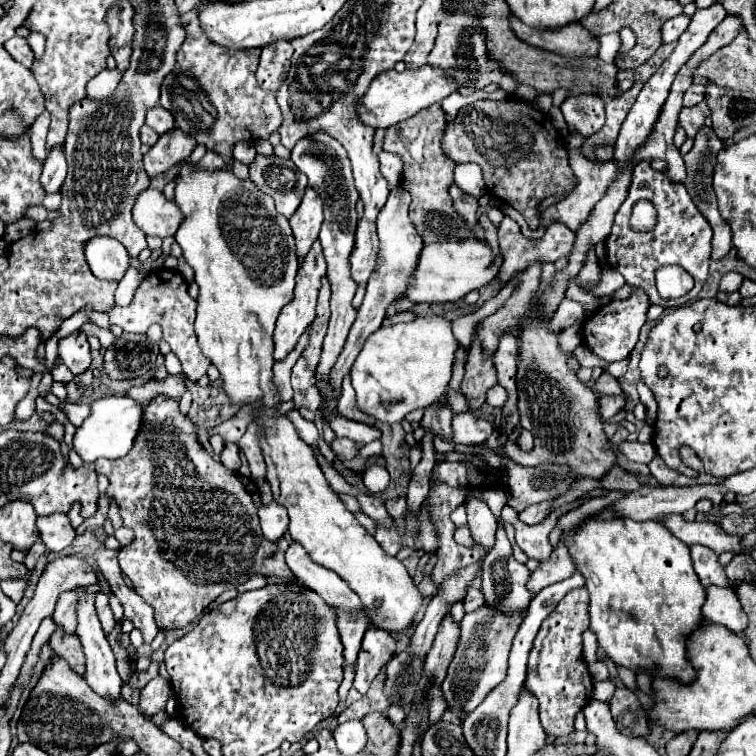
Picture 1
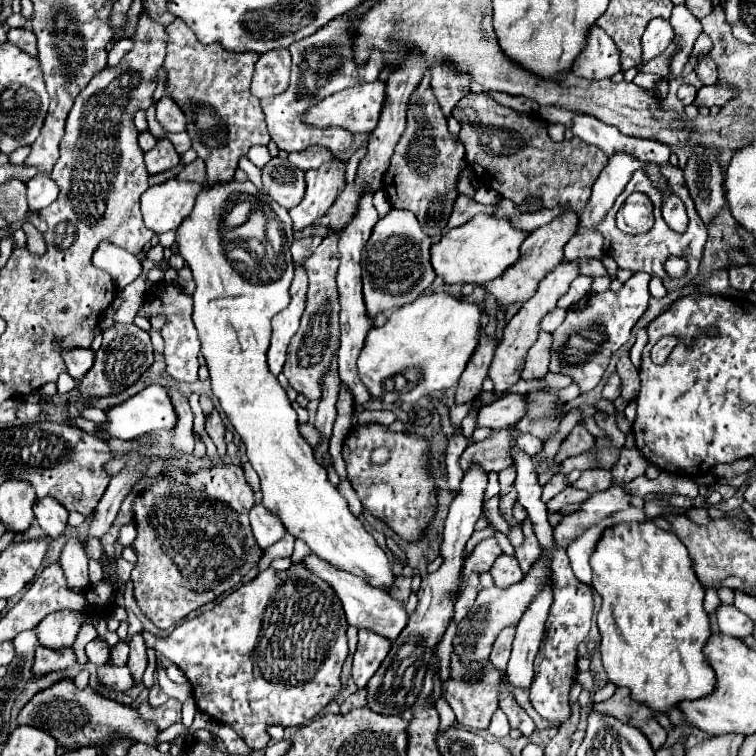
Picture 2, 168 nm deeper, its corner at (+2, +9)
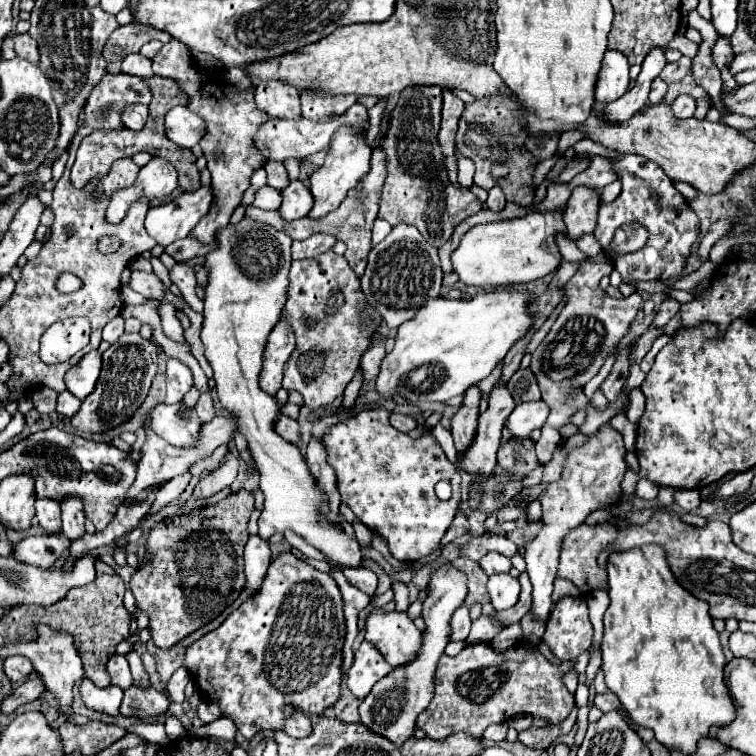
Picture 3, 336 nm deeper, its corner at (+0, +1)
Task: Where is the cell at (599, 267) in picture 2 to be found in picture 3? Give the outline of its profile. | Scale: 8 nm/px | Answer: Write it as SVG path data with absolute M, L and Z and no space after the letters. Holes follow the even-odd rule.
M564 295L561 302L556 307L556 309L553 311L553 313L548 317L545 323L540 327L539 331L537 331L537 333L533 335L529 345L527 346L525 354L533 353L537 349L537 347L541 344L541 341L543 341L547 333L549 333L553 323L556 321L559 313L564 307L566 300L567 300L567 295Z

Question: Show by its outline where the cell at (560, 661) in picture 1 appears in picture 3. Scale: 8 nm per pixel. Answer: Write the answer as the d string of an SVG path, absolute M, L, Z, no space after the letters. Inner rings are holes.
M561 597L549 615L543 643L559 661L573 661L591 647L593 625L585 597Z

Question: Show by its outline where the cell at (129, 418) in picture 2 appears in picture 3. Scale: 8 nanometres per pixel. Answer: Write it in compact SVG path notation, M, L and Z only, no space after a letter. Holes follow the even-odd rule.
M155 403L145 415L145 423L149 423L151 431L175 447L193 445L201 427L195 409L187 409L183 403Z

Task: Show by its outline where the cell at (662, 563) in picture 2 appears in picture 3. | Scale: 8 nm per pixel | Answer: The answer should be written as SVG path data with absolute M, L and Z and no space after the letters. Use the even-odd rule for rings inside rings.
M661 545L615 551L607 559L607 575L611 605L605 611L605 635L601 643L605 683L637 725L653 729L657 741L665 747L693 755L697 741L707 737L709 727L727 725L735 717L729 689L723 681L725 657L719 645L719 633L711 625L709 605L679 585L667 563L667 551Z

